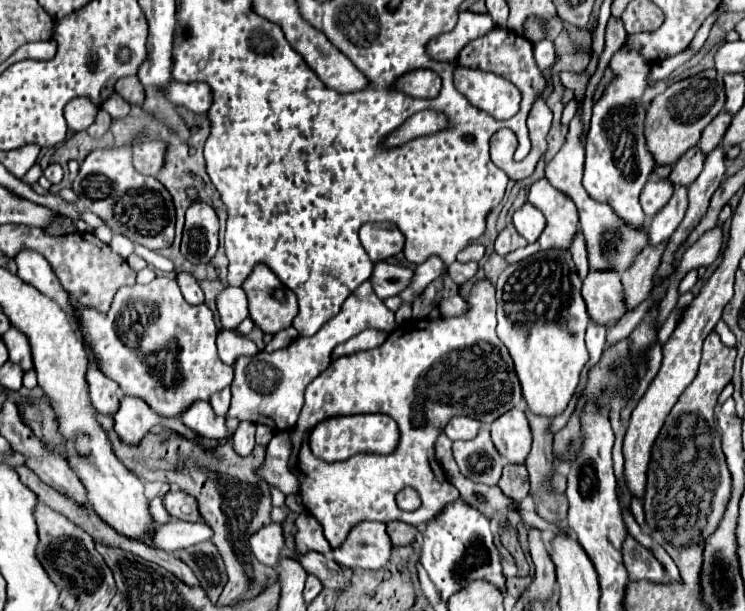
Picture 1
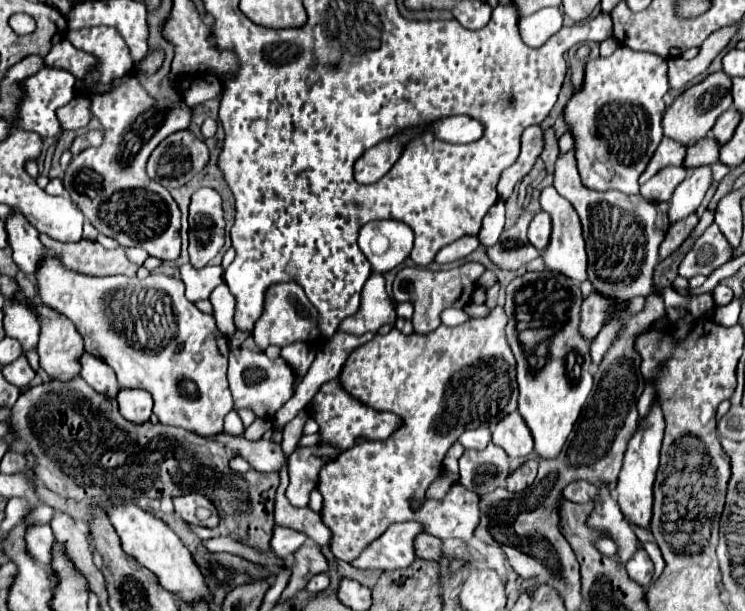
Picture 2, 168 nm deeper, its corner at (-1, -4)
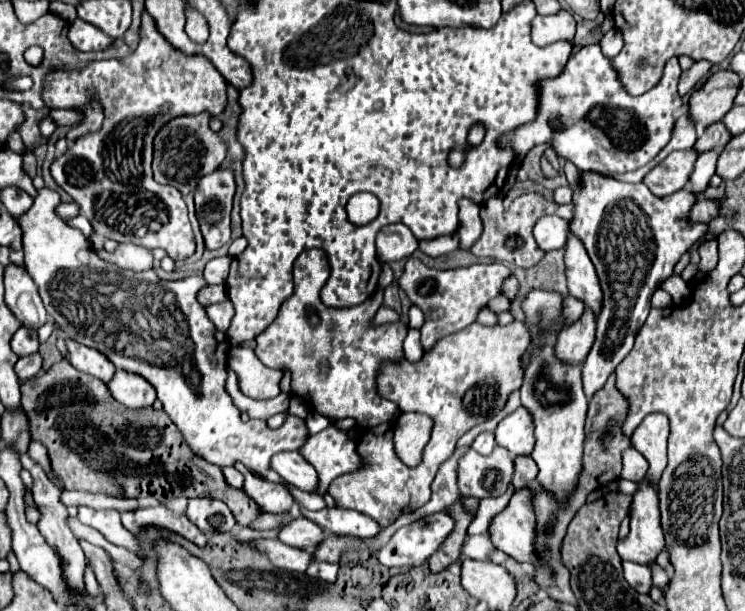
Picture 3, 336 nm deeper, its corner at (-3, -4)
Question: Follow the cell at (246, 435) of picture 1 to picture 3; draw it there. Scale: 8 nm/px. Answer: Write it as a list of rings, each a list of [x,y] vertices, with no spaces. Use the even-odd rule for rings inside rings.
[[[225,468],[223,474],[227,478],[227,484],[231,484],[233,488],[241,488],[243,486],[243,474],[237,468]]]

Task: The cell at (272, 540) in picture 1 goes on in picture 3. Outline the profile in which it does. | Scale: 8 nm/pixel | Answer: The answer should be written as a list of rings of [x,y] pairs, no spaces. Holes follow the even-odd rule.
[[[295,518],[291,520],[279,534],[279,540],[283,544],[289,544],[289,546],[295,546],[295,548],[301,548],[301,550],[315,550],[315,546],[319,546],[319,542],[323,542],[325,538],[325,530],[307,520],[307,518]]]

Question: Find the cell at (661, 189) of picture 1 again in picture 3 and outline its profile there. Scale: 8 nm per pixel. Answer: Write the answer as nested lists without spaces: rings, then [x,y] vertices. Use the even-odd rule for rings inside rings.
[[[677,150],[671,152],[661,164],[657,164],[649,174],[645,174],[643,184],[655,196],[669,196],[681,190],[691,176],[691,170],[697,160],[697,150]]]

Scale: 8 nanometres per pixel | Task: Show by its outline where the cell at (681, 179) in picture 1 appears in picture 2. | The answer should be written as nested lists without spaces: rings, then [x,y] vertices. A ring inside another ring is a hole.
[[[707,136],[687,148],[683,164],[687,166],[687,170],[695,170],[697,166],[709,166],[713,162],[719,162],[719,146],[711,136]]]

